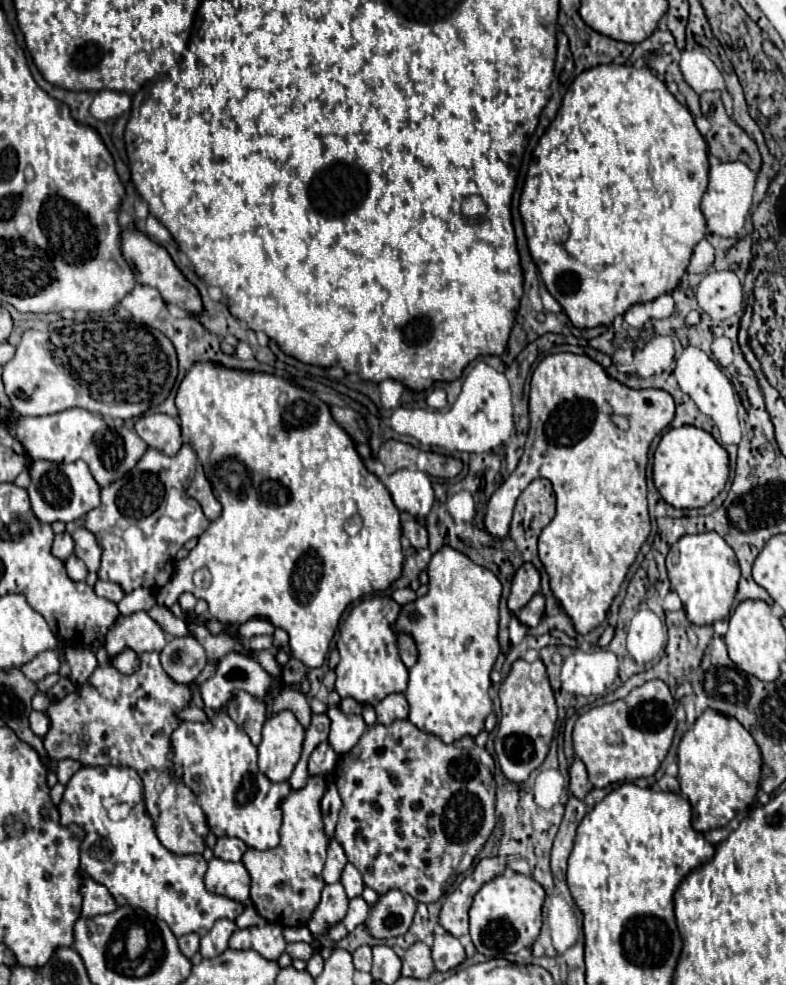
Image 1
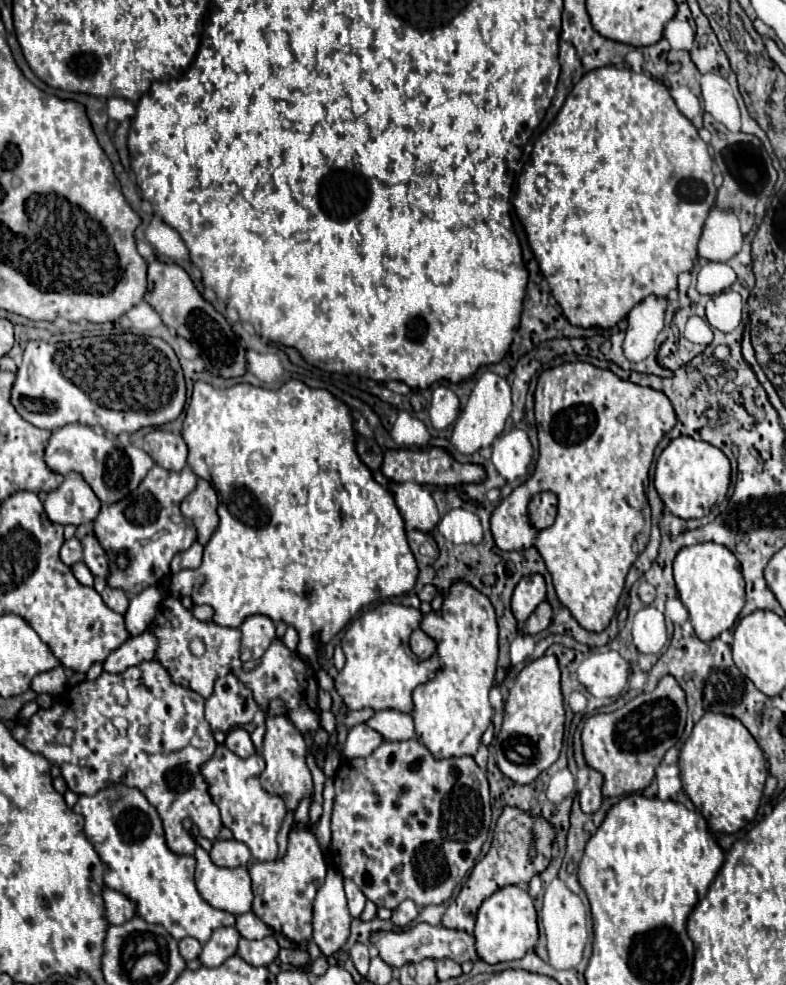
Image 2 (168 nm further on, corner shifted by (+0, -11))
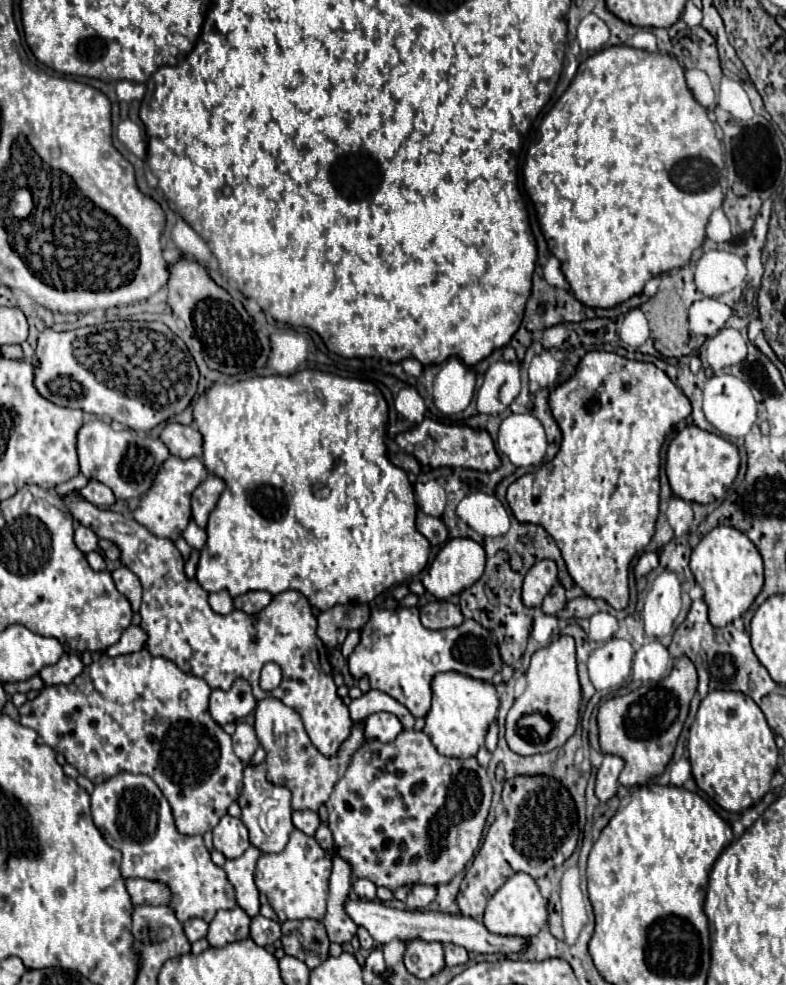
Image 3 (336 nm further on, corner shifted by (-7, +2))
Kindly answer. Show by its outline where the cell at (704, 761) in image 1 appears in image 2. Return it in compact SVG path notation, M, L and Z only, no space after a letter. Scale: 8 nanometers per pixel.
M706 712L684 742L678 766L682 788L706 818L710 832L738 832L754 820L768 768L758 742L738 718Z

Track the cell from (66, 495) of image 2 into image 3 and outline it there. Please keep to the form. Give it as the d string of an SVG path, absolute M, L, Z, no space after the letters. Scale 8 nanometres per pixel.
M93 479L83 489L79 489L77 495L83 497L85 501L97 505L97 507L105 507L105 505L113 505L115 503L113 491L107 485L103 485L99 481L93 481Z

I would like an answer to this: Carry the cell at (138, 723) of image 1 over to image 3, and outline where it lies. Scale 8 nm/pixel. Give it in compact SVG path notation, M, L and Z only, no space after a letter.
M141 649L139 653L119 655L115 659L101 655L101 659L85 667L71 685L43 687L39 697L27 701L19 713L21 723L37 731L39 745L49 745L53 751L63 753L67 763L95 785L121 771L149 775L167 797L177 831L183 835L203 835L227 815L227 807L237 799L243 787L243 763L233 753L231 735L209 715L209 695L211 687L203 679L183 673L173 661L153 657L147 649Z

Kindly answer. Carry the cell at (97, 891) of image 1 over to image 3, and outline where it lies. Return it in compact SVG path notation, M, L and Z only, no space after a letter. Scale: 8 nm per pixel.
M127 879L125 881L127 893L133 905L167 905L169 903L169 889L155 881L147 879Z

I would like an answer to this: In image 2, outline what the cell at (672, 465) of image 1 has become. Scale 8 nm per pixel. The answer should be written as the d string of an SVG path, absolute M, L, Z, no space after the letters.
M680 436L672 440L656 462L654 486L668 510L678 518L702 518L718 508L730 486L730 462L726 454L708 442Z

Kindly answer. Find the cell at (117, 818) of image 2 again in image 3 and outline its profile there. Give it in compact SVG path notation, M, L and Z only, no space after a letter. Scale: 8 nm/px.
M117 773L115 777L95 785L95 791L91 793L91 813L105 841L123 855L121 875L125 879L141 877L159 881L169 887L169 909L181 923L193 917L211 923L217 911L237 907L235 889L225 871L213 865L201 835L189 837L177 831L171 807L151 777Z

